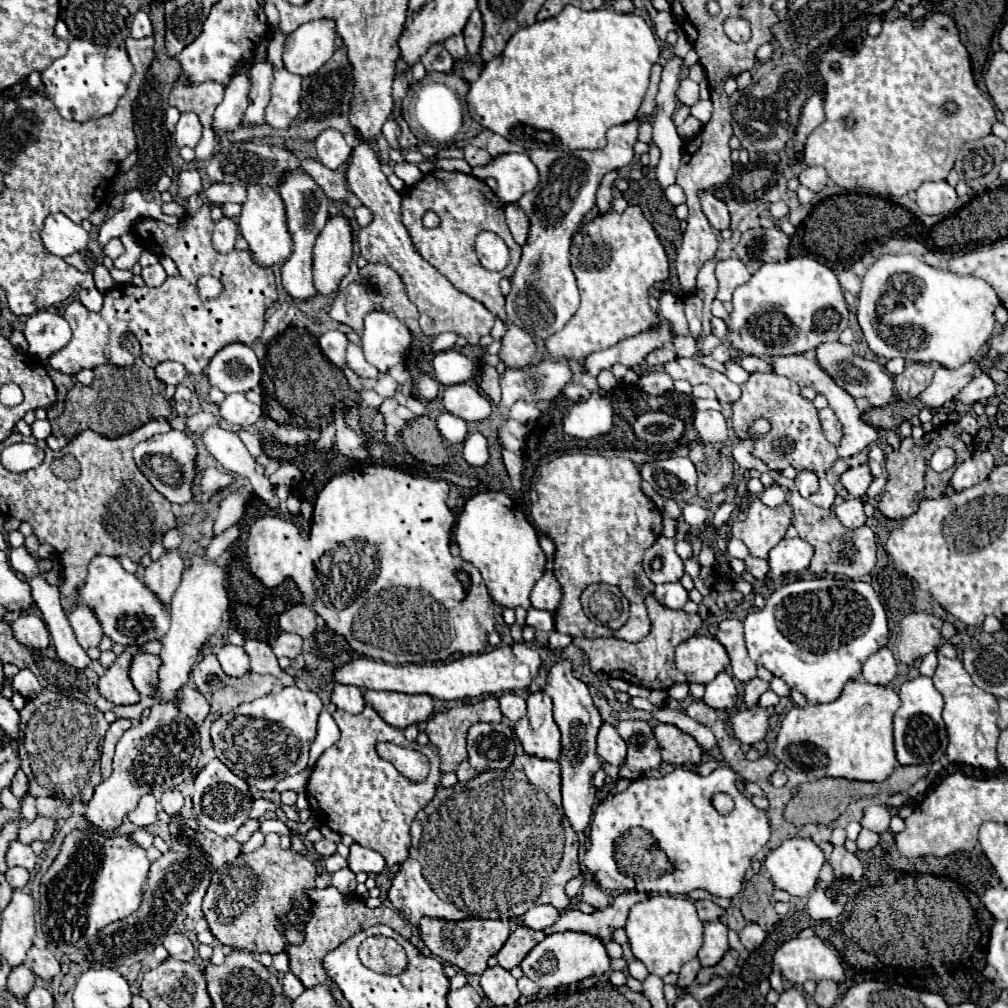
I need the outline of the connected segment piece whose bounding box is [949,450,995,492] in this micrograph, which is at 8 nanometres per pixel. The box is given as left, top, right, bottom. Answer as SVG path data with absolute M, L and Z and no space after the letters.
M975 450L969 460L965 460L961 466L955 468L955 472L949 480L949 486L955 492L961 492L969 486L975 486L989 476L993 466L995 464L993 464L993 456L989 450Z

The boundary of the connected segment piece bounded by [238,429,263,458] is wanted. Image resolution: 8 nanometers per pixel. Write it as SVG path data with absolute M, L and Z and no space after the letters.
M241 429L238 432L238 435L241 438L242 442L245 444L249 453L254 458L260 456L263 453L262 442L257 435L250 433L244 429Z

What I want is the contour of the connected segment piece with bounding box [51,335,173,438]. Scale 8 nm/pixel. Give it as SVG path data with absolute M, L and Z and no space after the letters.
M127 336L123 346L134 353L135 362L129 368L119 368L113 364L95 366L95 378L89 386L75 384L73 390L69 390L65 400L65 410L57 420L51 420L51 428L55 436L67 436L73 438L83 430L93 430L105 438L119 438L125 436L149 420L167 420L173 412L169 400L165 400L165 384L157 380L153 368L149 368L138 355L141 348L138 340L133 336Z

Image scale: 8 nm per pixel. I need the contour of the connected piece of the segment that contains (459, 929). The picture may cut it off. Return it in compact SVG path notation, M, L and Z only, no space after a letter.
M425 916L419 920L419 936L425 942L425 946L441 960L461 968L467 974L481 974L487 968L487 960L495 956L501 950L501 946L507 942L509 924L505 924L503 920L481 920L481 918L447 922L441 918Z

